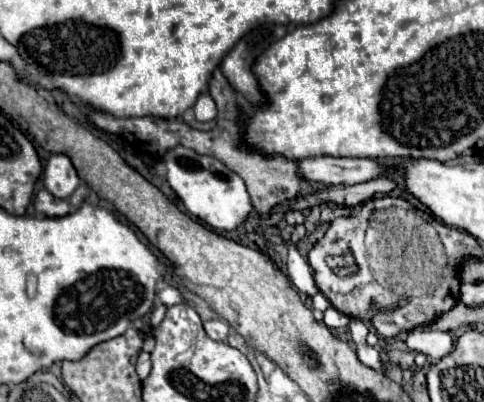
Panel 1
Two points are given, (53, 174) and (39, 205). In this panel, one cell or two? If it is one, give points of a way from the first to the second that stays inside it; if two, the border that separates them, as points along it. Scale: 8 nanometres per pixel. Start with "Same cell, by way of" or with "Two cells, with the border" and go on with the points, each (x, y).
Two cells, with the border (41, 186), (43, 188), (46, 188), (50, 193), (52, 193), (54, 197), (57, 197), (58, 199), (68, 200)

